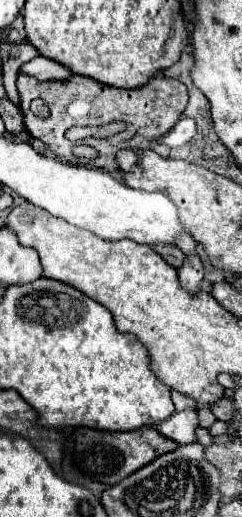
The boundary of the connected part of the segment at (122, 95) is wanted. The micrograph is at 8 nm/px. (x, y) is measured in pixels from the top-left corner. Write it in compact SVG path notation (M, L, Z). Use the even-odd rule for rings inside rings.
M74 74L70 76L70 80L48 80L48 82L38 82L34 78L28 76L18 76L18 92L20 92L20 110L24 114L24 126L28 130L28 134L32 138L42 140L44 144L48 144L48 148L60 156L64 162L74 164L74 156L72 154L72 142L64 138L64 132L72 126L102 126L114 120L124 120L126 122L126 130L120 132L118 136L106 138L106 140L94 140L94 138L86 138L82 140L84 144L90 144L98 150L98 158L92 162L86 160L78 160L78 164L86 164L86 166L94 166L94 168L104 168L106 172L118 172L118 164L114 162L114 154L122 148L138 148L144 150L150 146L150 140L166 134L176 120L180 118L180 114L184 112L186 104L188 104L188 92L186 86L174 78L166 78L166 76L154 76L148 80L148 84L140 86L140 88L132 88L132 90L120 90L102 82L96 82L88 76L80 76ZM34 98L42 98L46 102L46 106L50 108L50 116L48 118L36 118L30 112L30 102Z

